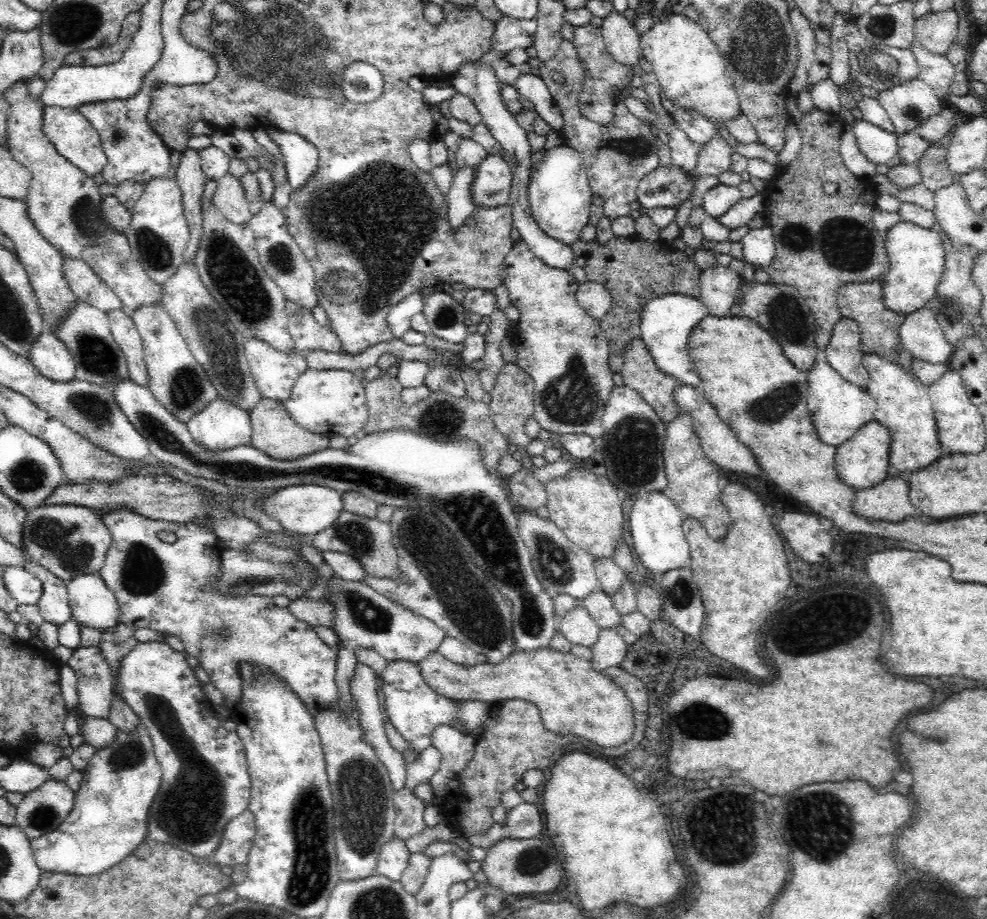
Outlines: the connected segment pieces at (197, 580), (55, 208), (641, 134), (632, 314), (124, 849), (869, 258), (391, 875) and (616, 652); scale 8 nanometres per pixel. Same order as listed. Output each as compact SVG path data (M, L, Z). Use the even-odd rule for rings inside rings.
M124 509L104 513L100 517L111 532L112 544L99 573L116 597L120 623L133 631L145 628L180 639L184 650L196 658L198 666L207 672L212 686L224 693L225 704L220 713L226 714L240 700L242 678L237 668L242 661L272 666L310 709L325 708L336 700L336 650L326 645L310 625L296 619L288 608L276 606L272 597L259 594L227 596L213 590L213 584L221 575L224 548L212 529L196 527L192 523L155 521ZM160 530L174 532L176 541L172 544L162 541L158 538Z
M25 79L18 80L8 90L5 90L4 99L8 103L8 118L6 118L7 128L4 146L30 172L31 183L23 202L26 205L26 213L28 213L32 225L36 227L38 233L52 247L62 253L64 260L82 260L86 265L90 266L92 271L96 273L96 276L100 277L100 280L104 281L104 284L108 285L119 296L123 303L122 310L127 315L130 315L132 310L136 310L140 306L148 306L148 304L154 304L154 302L161 302L161 285L156 284L143 271L140 263L132 257L127 235L124 232L119 232L119 230L114 230L101 218L101 212L98 208L102 202L103 195L98 191L99 186L94 183L92 177L85 175L84 172L77 169L67 158L58 154L55 146L49 142L43 130L43 110L46 106L40 98L33 98L31 96L29 83Z
M563 42L556 54L539 64L539 77L544 81L552 95L555 107L560 109L564 130L562 133L564 144L570 145L582 155L582 166L587 173L591 192L603 198L605 216L614 220L618 216L630 214L632 200L637 200L638 183L653 170L660 168L658 159L658 143L653 136L648 123L632 114L622 100L621 91L624 88L612 88L612 122L603 126L596 126L592 119L586 120L579 108L580 93L585 83L585 68L578 56L576 47L570 42ZM558 70L566 78L565 85L558 85L552 81L550 72Z
M616 236L608 242L598 242L593 240L578 239L571 244L575 256L575 264L585 270L587 279L590 282L597 282L608 290L611 300L611 309L607 316L601 320L601 330L608 342L609 364L611 371L621 372L623 366L623 353L625 347L633 340L641 338L641 317L640 312L644 306L653 298L664 296L665 294L684 294L700 298L701 290L699 287L700 267L694 262L693 255L688 251L679 251L668 242L661 239L654 242L646 242L637 236Z
M142 723L129 733L117 731L116 740L109 747L97 750L82 771L83 779L78 792L74 792L75 802L68 818L49 834L31 840L36 864L43 873L65 873L84 877L102 874L132 856L136 850L140 850L140 846L144 846L150 836L148 816L163 774L150 735Z
M814 106L810 112L804 113L797 124L802 135L802 149L789 164L775 176L774 186L778 192L770 194L774 198L766 198L766 225L771 229L775 250L773 259L764 268L768 274L768 282L789 284L793 286L805 301L815 317L815 344L821 353L830 343L836 323L843 318L837 305L837 290L846 283L865 283L884 281L888 268L888 257L884 246L884 234L873 223L873 212L876 209L875 198L878 192L866 178L858 178L843 165L839 153L839 140L843 134L843 117L824 112ZM824 184L837 184L835 194L824 192Z
M393 837L382 846L377 860L376 874L392 881L400 881L411 857L407 841Z
M615 627L600 629L596 642L589 646L592 659L588 663L595 671L604 670L611 666L618 666L626 656L627 645L616 631Z

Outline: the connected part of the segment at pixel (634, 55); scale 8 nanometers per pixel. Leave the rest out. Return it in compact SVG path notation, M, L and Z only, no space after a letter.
M615 9L608 12L602 18L601 33L616 62L628 67L638 64L638 56L642 53L640 35L634 31L626 15Z

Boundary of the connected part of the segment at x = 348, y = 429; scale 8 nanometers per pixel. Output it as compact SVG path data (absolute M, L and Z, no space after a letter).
M308 369L294 383L291 396L283 402L284 408L292 418L306 430L314 434L354 436L368 420L365 381L358 380L348 370Z

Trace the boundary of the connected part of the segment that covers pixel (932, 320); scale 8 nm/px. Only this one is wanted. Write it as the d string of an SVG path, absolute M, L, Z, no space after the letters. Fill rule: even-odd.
M930 306L905 315L899 330L902 345L910 350L913 359L930 363L947 363L954 348L945 338L944 331Z

